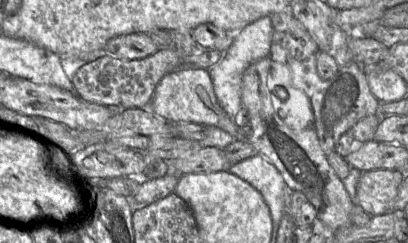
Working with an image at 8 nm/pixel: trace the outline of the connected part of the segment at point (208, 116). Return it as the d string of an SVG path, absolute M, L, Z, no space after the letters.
M176 69L166 74L155 89L149 109L169 123L184 121L206 127L217 127L235 139L240 138L240 128L219 103L207 69Z

